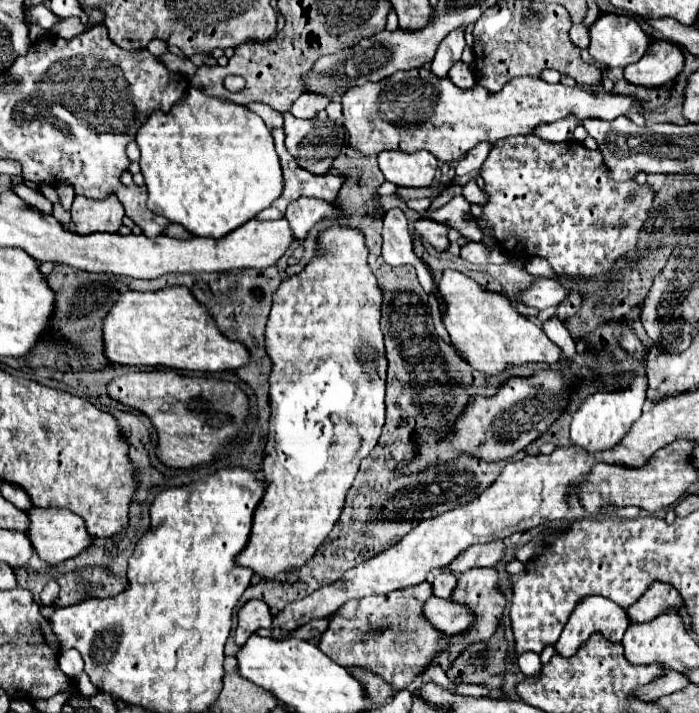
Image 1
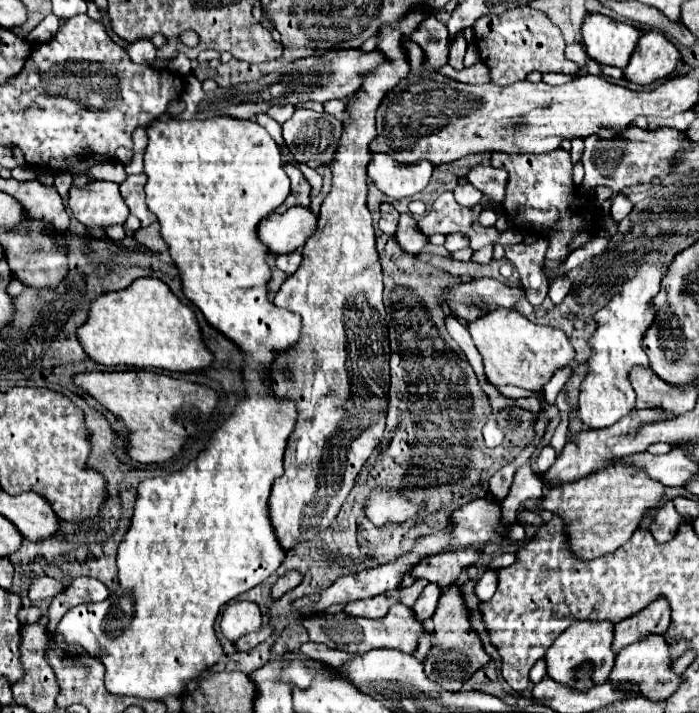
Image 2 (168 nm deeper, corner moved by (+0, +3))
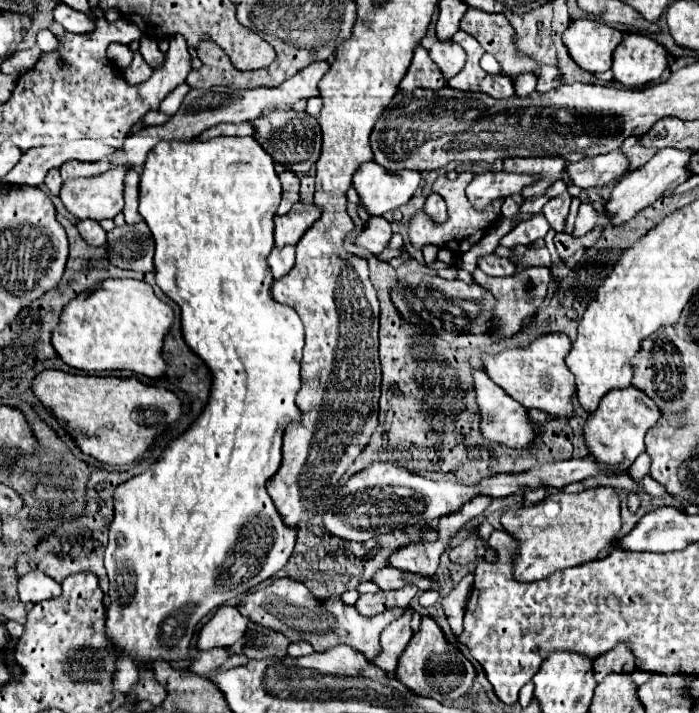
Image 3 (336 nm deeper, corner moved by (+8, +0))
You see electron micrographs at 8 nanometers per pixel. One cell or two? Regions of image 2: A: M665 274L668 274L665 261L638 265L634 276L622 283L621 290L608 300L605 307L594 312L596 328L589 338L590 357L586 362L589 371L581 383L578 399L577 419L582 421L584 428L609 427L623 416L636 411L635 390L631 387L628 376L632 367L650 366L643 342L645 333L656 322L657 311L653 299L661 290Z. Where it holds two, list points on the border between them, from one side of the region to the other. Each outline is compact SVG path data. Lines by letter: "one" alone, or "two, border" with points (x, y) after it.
A: one

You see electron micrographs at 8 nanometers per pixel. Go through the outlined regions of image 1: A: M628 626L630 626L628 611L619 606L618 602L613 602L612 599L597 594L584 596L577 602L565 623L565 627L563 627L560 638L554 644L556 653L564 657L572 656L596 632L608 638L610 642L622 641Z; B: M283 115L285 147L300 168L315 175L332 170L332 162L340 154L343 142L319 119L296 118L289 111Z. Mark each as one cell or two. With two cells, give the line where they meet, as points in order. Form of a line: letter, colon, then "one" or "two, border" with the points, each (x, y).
A: one
B: one

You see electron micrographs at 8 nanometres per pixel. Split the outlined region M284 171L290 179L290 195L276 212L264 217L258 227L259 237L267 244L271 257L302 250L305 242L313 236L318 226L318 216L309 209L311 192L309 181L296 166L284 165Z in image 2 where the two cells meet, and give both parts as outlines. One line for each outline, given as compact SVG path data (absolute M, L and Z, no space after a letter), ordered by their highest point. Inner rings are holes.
M288 164L284 165L284 171L290 179L290 195L276 212L283 213L295 206L310 207L311 186L305 175L296 166Z
M295 206L283 213L273 212L260 221L258 234L261 241L267 244L271 257L302 250L307 239L313 236L317 230L318 216L309 208Z

